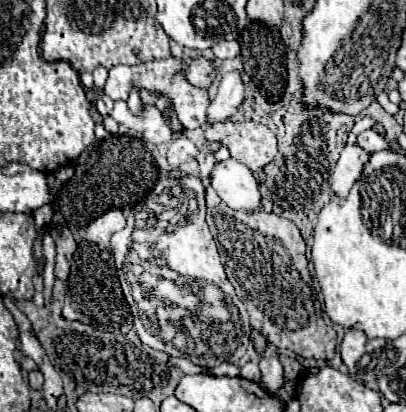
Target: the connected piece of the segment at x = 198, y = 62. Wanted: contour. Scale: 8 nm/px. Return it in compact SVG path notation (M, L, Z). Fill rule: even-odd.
M198 57L194 61L190 61L190 67L188 67L188 73L186 77L190 79L192 85L198 85L198 87L208 87L210 81L212 81L212 73L214 73L214 67L210 61L206 61L204 57Z

